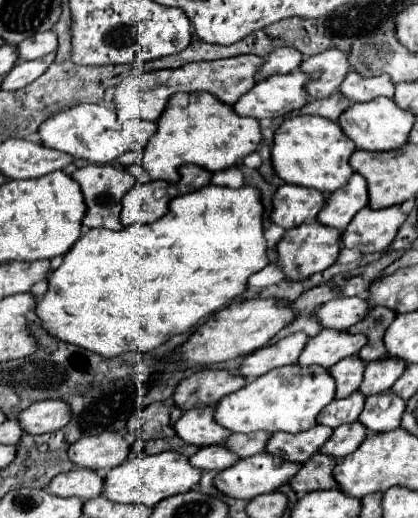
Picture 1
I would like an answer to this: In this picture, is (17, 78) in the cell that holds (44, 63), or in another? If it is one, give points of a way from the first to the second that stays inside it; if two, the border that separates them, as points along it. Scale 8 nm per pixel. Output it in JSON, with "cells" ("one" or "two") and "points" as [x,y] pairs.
{"cells":"one","points":[[29,66]]}

